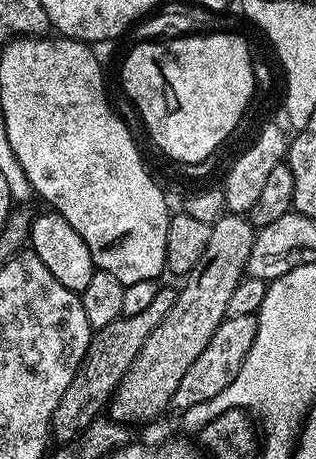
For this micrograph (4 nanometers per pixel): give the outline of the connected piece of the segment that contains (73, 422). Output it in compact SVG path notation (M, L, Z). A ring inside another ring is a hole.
M158 287L155 298L151 298L151 304L145 310L134 316L121 316L115 322L94 331L87 354L81 359L75 378L71 378L71 386L67 386L63 398L59 398L59 406L53 411L51 436L54 441L74 440L92 420L102 415L143 342L151 334L151 330L155 330L155 326L163 322L167 310L171 310L174 295L174 289Z

